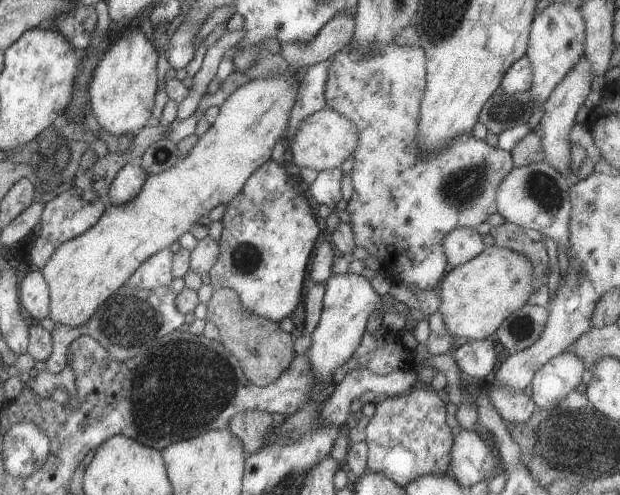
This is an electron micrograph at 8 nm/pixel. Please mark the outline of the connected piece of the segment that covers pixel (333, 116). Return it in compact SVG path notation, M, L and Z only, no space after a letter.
M332 108L321 109L309 115L308 119L304 119L303 125L300 125L290 143L292 158L297 167L309 167L316 171L340 168L344 161L354 157L356 147L358 147L356 125Z

